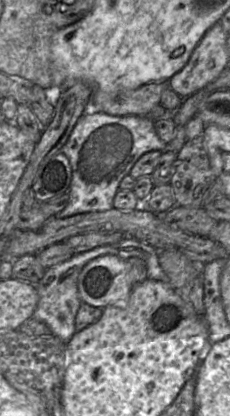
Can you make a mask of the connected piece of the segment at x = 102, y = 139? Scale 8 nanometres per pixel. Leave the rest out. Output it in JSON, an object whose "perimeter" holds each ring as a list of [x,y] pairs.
{"perimeter":[[[84,113],[62,148],[72,168],[72,179],[68,204],[55,217],[64,219],[82,213],[111,210],[121,180],[130,174],[137,160],[147,152],[164,152],[167,149],[167,143],[156,133],[154,122],[147,116]]]}

